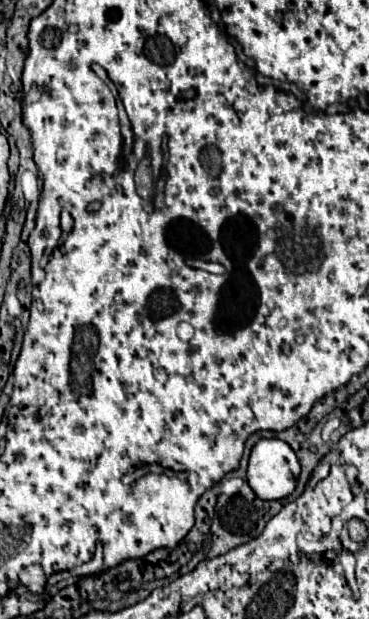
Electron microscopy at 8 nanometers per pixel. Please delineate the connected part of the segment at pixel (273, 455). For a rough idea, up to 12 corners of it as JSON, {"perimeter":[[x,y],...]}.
{"perimeter":[[261,438],[247,482],[261,500],[295,490],[299,460],[279,438]]}

